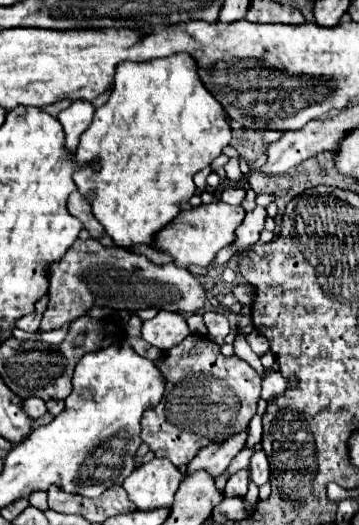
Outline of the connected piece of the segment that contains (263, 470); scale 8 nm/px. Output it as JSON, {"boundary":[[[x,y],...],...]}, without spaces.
{"boundary":[[[257,451],[251,459],[251,473],[249,473],[249,479],[261,487],[263,483],[269,481],[269,475],[271,475],[271,469],[269,469],[269,463],[267,463],[267,457],[263,451]]]}

